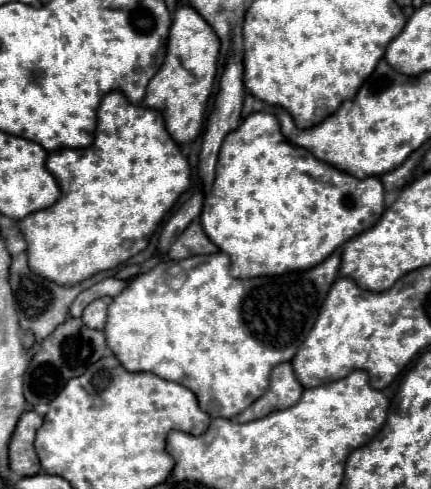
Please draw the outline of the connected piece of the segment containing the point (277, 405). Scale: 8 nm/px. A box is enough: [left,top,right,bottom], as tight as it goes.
[235,363,303,423]

